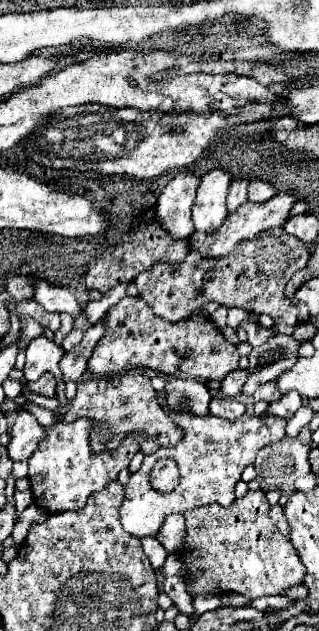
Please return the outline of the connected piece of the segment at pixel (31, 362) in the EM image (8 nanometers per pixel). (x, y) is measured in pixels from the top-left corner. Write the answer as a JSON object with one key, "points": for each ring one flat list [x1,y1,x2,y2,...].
{"points":[[44,335,32,339,32,343,26,349,26,365,22,369,24,379,26,381,36,381,40,379,46,371,51,371,57,379,56,398,60,402,60,406,55,410,55,414,59,413,59,409,64,405,66,384,62,379,62,373,59,368,60,357,64,355,64,349,54,345,50,339,46,339]]}

